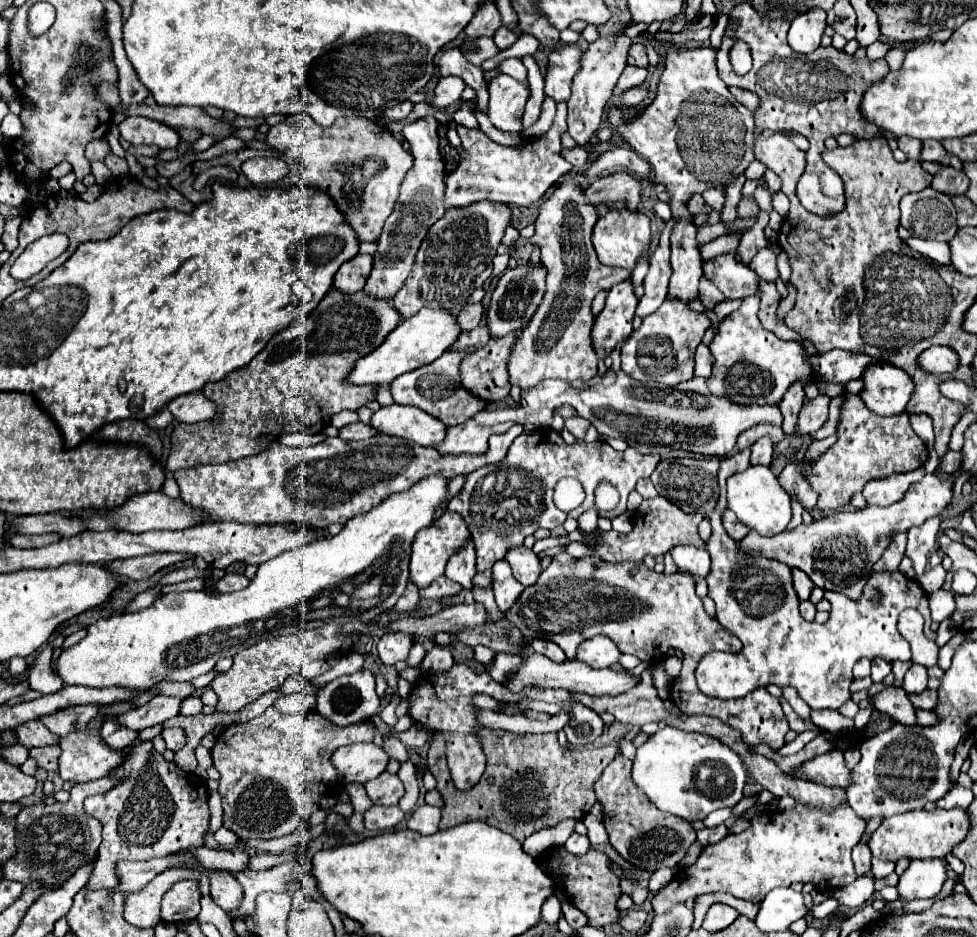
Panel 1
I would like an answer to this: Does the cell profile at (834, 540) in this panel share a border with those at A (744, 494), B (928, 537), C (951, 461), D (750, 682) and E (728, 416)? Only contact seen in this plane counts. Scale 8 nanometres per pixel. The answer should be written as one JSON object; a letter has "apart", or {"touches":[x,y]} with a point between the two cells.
{"A":{"touches":[766,535]},"B":{"touches":[923,522]},"C":{"touches":[949,475]},"D":{"touches":[763,556]},"E":"apart"}

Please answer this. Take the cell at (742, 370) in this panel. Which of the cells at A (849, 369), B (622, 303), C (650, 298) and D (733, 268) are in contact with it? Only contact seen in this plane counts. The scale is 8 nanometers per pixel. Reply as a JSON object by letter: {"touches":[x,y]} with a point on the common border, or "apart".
{"A":{"touches":[816,375]},"B":"apart","C":"apart","D":{"touches":[751,295]}}

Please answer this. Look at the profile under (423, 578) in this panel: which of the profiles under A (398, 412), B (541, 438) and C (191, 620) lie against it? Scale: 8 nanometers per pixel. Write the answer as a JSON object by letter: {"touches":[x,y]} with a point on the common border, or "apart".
{"A":"apart","B":{"touches":[469,531]},"C":{"touches":[411,548]}}

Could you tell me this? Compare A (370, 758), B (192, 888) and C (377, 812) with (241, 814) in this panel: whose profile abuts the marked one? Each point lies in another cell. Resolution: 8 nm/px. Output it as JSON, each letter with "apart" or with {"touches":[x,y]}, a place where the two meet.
{"A":{"touches":[335,750]},"B":"apart","C":"apart"}

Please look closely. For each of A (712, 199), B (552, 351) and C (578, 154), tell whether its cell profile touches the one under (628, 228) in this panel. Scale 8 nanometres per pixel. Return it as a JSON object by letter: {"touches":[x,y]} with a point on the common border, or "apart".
{"A":"apart","B":{"touches":[595,250]},"C":"apart"}

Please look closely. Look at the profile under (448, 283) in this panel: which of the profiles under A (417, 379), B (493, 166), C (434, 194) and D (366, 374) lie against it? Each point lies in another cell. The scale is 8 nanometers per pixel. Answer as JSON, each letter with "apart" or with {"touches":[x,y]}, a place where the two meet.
{"A":"apart","B":{"touches":[479,201]},"C":{"touches":[417,252]},"D":{"touches":[431,308]}}

